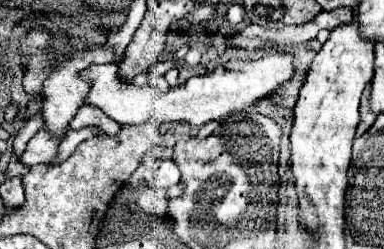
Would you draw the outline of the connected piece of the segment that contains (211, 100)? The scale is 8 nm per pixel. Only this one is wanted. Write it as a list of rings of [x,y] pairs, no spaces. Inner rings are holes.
[[[271,52],[261,60],[233,60],[219,66],[211,73],[189,80],[185,86],[171,88],[167,94],[157,94],[151,86],[135,86],[117,78],[117,66],[91,66],[85,76],[93,80],[87,104],[101,108],[109,118],[119,124],[141,124],[149,116],[159,118],[159,122],[187,122],[193,126],[203,126],[211,120],[221,120],[229,112],[239,112],[255,106],[257,100],[265,98],[269,92],[277,90],[285,80],[293,76],[293,56],[285,52]]]

